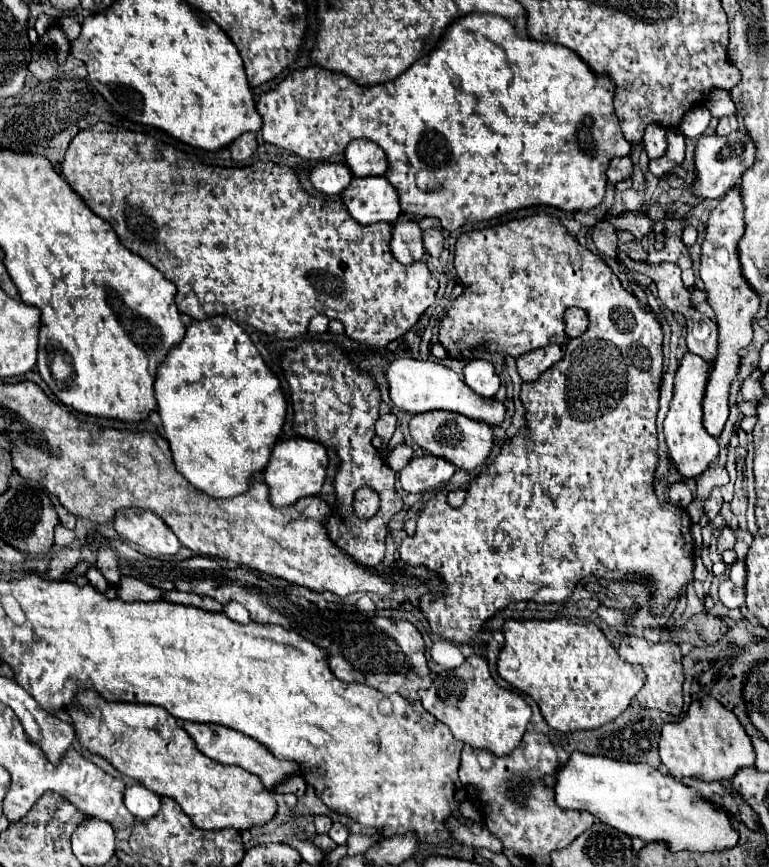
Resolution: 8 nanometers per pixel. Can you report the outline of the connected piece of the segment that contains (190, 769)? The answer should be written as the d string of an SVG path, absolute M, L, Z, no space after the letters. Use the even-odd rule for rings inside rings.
M92 692L76 694L76 702L68 706L68 714L72 718L72 726L76 730L76 740L82 748L86 748L92 754L102 756L108 760L122 776L134 778L148 790L168 796L180 804L180 808L190 816L196 828L202 830L220 830L220 828L236 828L244 830L256 824L264 824L272 820L276 814L276 802L272 798L272 792L264 790L260 778L256 774L250 774L242 770L240 766L224 766L220 762L210 760L204 756L192 738L182 730L176 718L172 718L166 710L160 710L160 706L140 706L140 704L126 704L126 702L108 702Z

